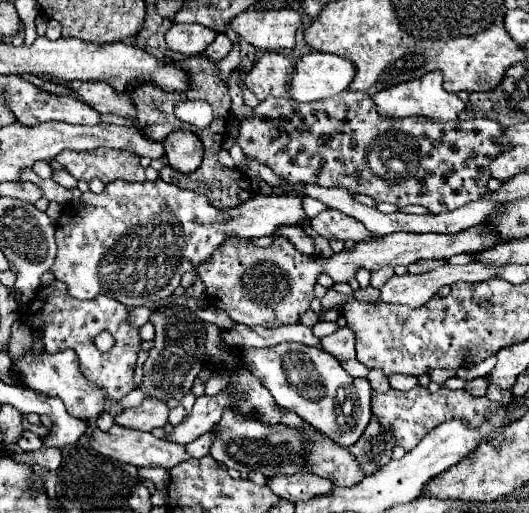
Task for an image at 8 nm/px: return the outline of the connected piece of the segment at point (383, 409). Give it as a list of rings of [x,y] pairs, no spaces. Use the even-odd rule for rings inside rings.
[[[416,386],[408,392],[400,390],[390,390],[388,394],[372,392],[372,414],[380,418],[380,424],[384,424],[386,430],[392,430],[396,444],[402,446],[406,452],[412,450],[422,440],[422,436],[426,436],[432,428],[450,418],[466,418],[468,424],[472,424],[472,428],[480,426],[484,422],[486,412],[496,410],[496,406],[500,404],[488,400],[486,396],[474,398],[466,390],[448,390],[444,386],[440,386],[436,392],[430,392],[428,388],[422,386]]]

